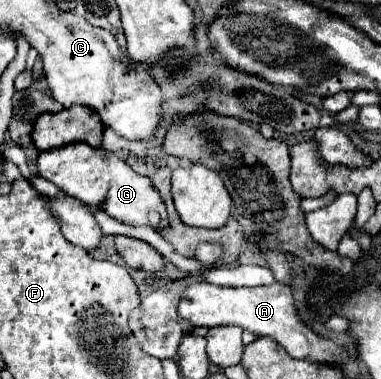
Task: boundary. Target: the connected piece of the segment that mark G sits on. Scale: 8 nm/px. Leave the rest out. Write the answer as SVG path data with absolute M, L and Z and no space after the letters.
M72 143L72 145L56 147L50 151L40 151L38 153L38 175L52 181L66 195L90 207L100 207L112 219L124 225L132 225L132 227L150 225L148 215L150 211L156 211L160 215L158 229L168 229L166 205L158 189L152 185L152 179L138 175L128 163L124 163L116 155L100 155L100 149L88 147L84 143Z

